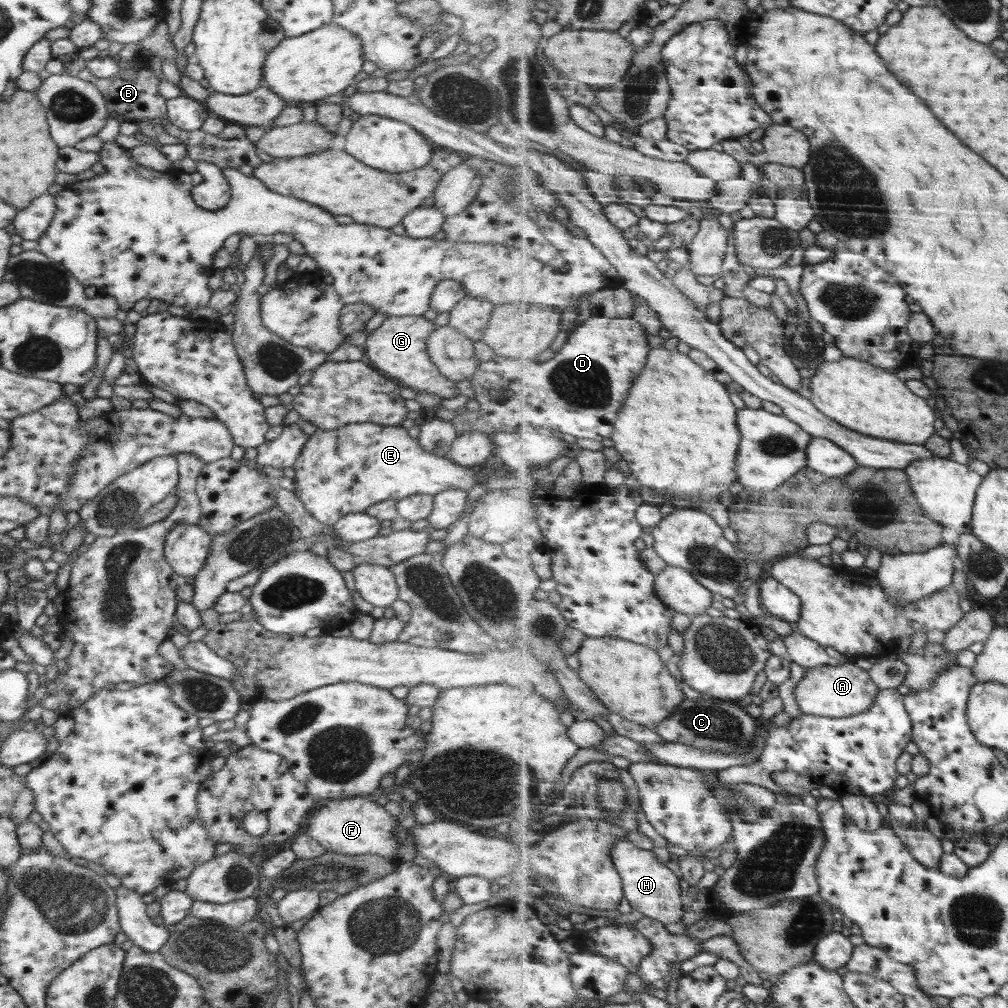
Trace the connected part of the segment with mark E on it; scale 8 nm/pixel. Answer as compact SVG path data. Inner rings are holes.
M374 423L346 424L336 430L316 429L304 444L298 456L295 470L295 494L304 503L306 510L322 524L333 526L344 515L363 513L368 507L386 499L400 500L413 495L437 496L438 492L459 489L464 492L478 484L478 474L471 467L456 464L446 456L426 452L408 431L401 426L382 426Z

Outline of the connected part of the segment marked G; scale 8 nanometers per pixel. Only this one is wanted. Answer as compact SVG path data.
M390 316L368 335L366 362L386 377L418 392L438 394L445 398L460 395L456 383L446 378L431 361L427 352L427 339L437 326L434 321L419 316Z

